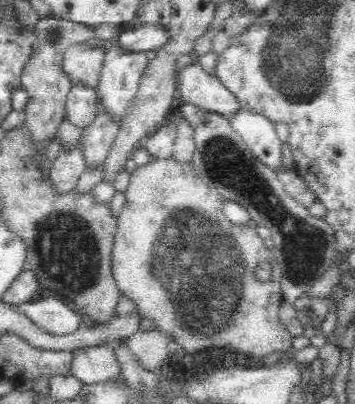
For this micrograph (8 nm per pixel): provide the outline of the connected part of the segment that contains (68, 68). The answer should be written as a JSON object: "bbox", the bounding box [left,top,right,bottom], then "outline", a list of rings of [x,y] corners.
{"bbox":[63,44,105,87],"outline":[[[76,44],[67,51],[63,59],[64,77],[71,86],[96,87],[100,77],[105,50],[84,44]]]}

